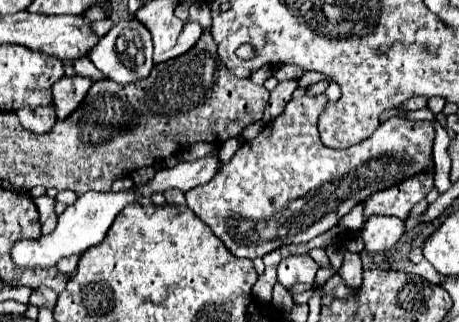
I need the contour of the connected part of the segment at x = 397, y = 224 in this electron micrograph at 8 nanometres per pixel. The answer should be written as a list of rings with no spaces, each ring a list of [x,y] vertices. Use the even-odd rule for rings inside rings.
[[[386,215],[368,217],[364,227],[360,229],[360,235],[364,239],[366,251],[372,251],[372,253],[388,251],[404,235],[404,221],[398,217],[386,217]]]

